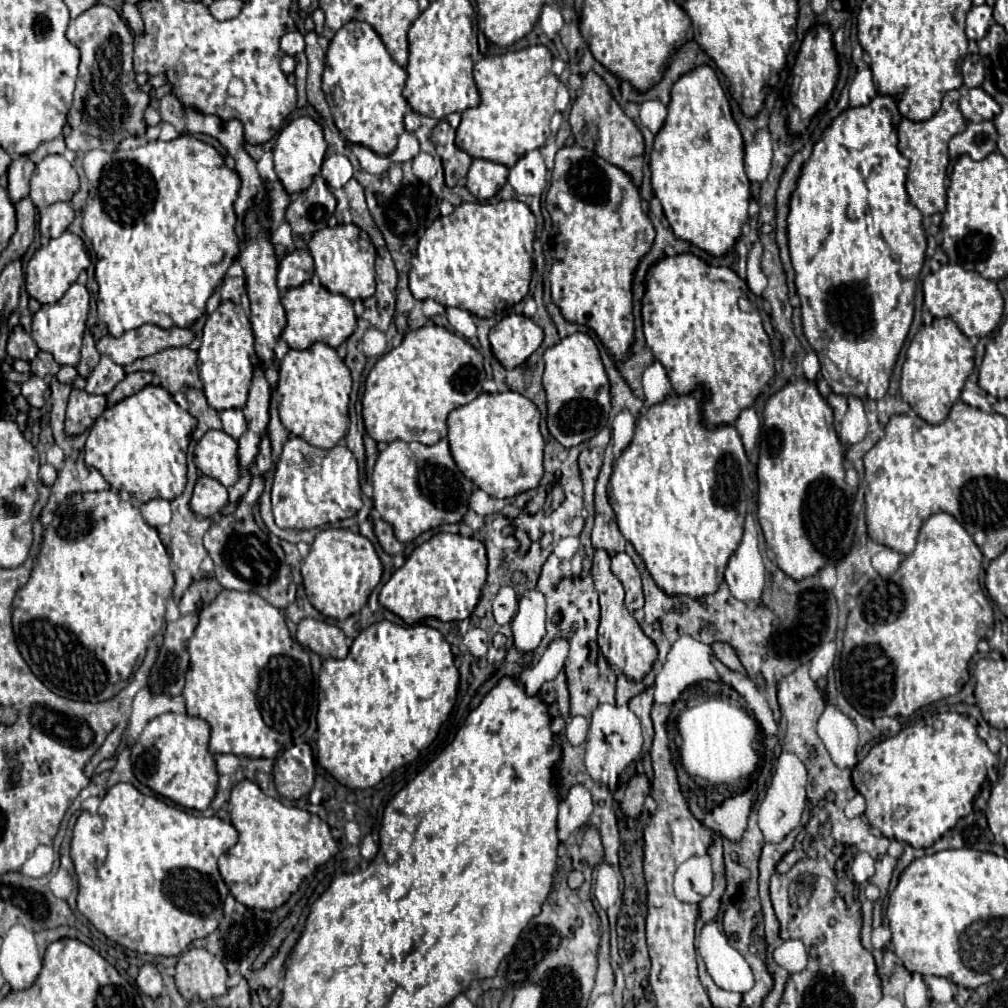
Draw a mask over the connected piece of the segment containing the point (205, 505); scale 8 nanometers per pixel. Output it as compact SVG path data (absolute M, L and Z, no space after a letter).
M201 476L197 480L191 498L191 510L195 514L209 518L213 514L219 514L221 508L225 508L227 504L229 504L229 494L221 482L209 476Z

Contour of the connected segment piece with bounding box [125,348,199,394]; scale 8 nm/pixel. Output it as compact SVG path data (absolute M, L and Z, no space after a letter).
M167 348L167 350L159 352L159 354L135 360L133 364L125 366L125 372L153 372L155 376L161 378L161 386L163 388L167 388L171 394L177 394L185 386L189 386L189 388L197 386L199 374L197 374L195 362L197 362L197 354L191 348Z

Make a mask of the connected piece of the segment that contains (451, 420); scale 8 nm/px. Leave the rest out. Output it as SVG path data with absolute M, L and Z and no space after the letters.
M519 392L479 394L473 402L455 408L447 418L447 440L459 470L483 492L511 498L539 486L543 476L543 446L537 406Z

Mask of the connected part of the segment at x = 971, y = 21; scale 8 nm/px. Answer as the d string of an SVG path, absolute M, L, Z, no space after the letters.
M987 4L973 6L967 14L967 38L969 40L981 40L989 28L995 24L993 20L993 8Z

